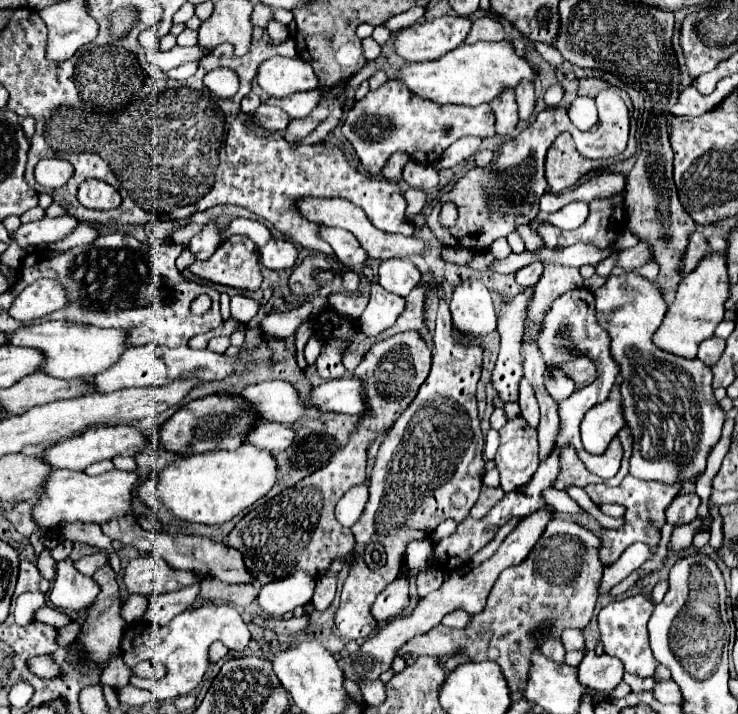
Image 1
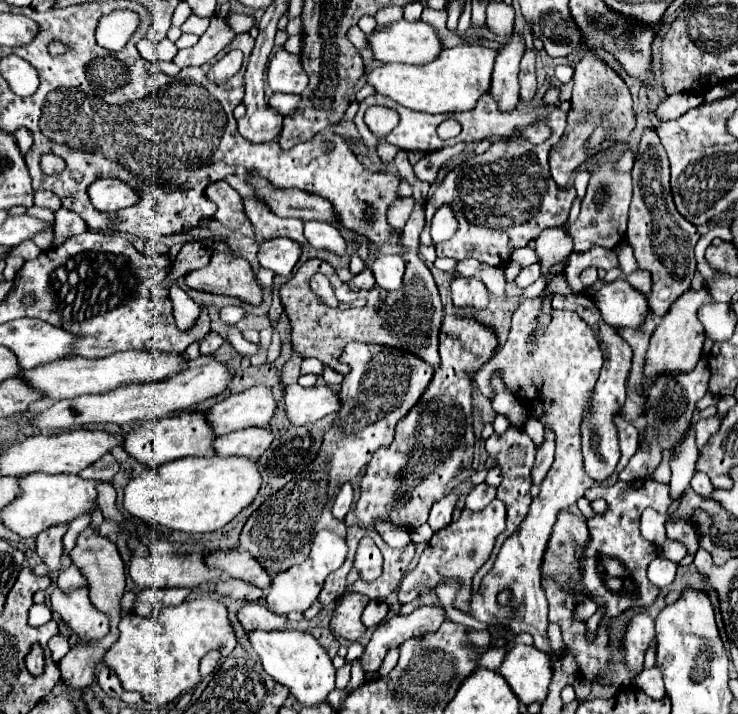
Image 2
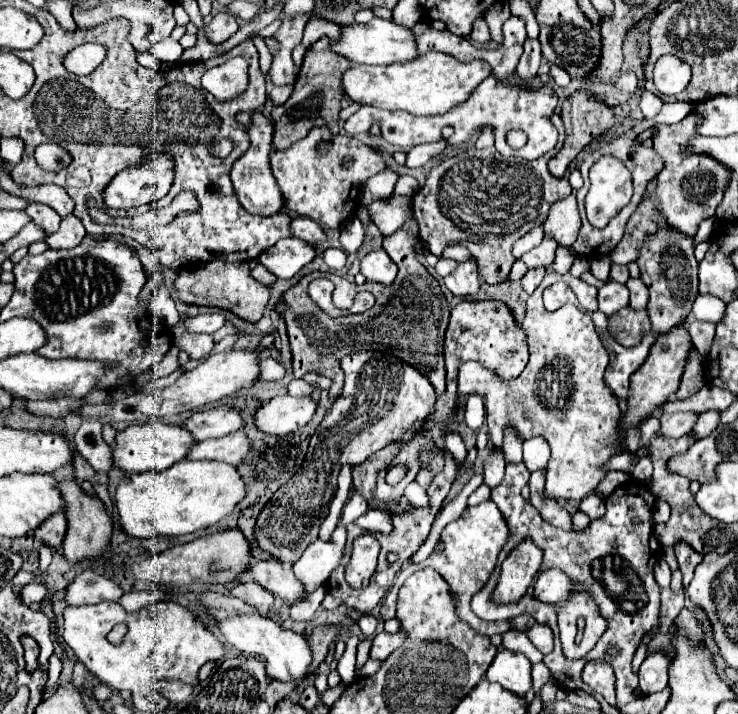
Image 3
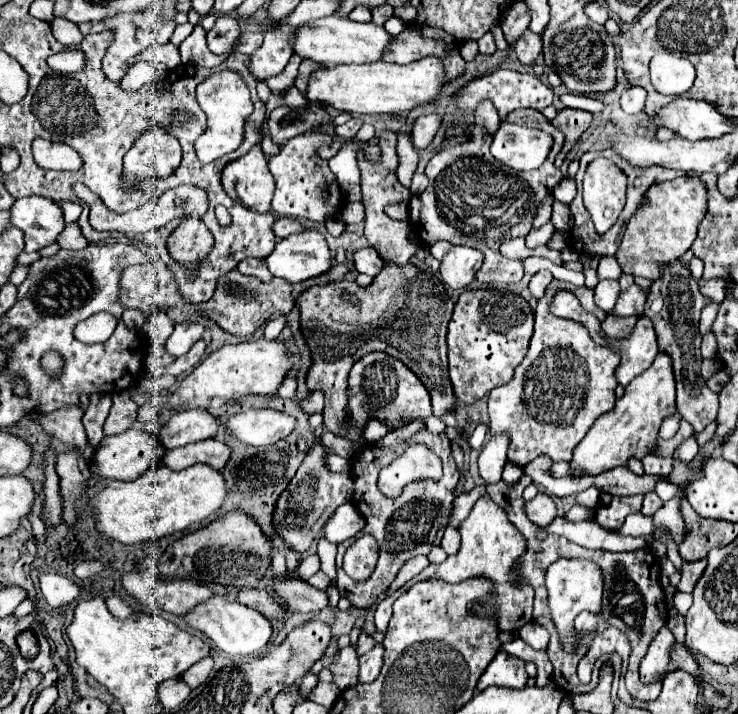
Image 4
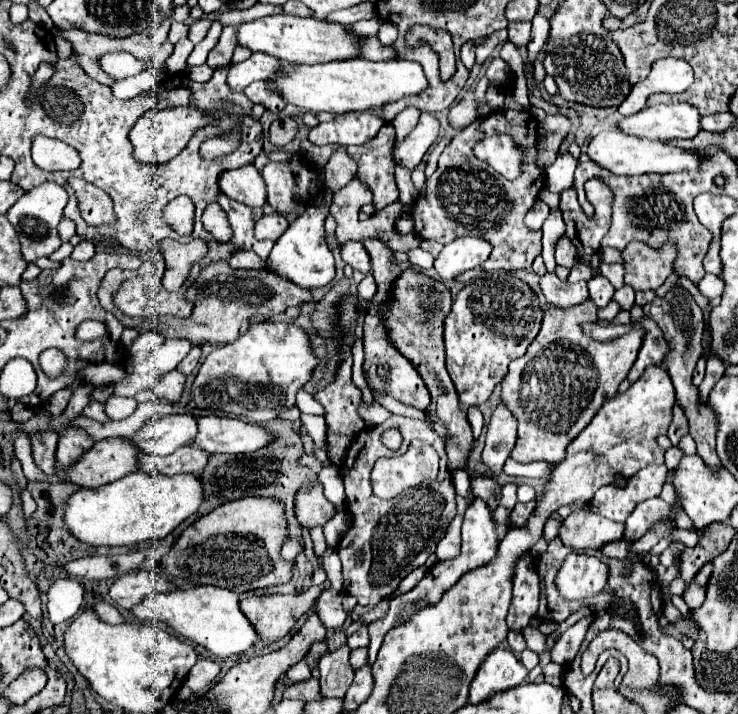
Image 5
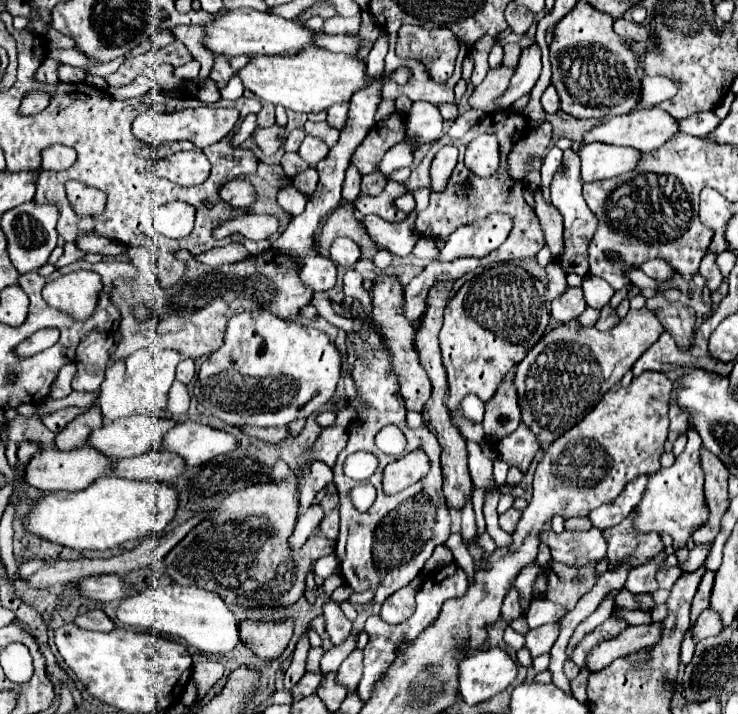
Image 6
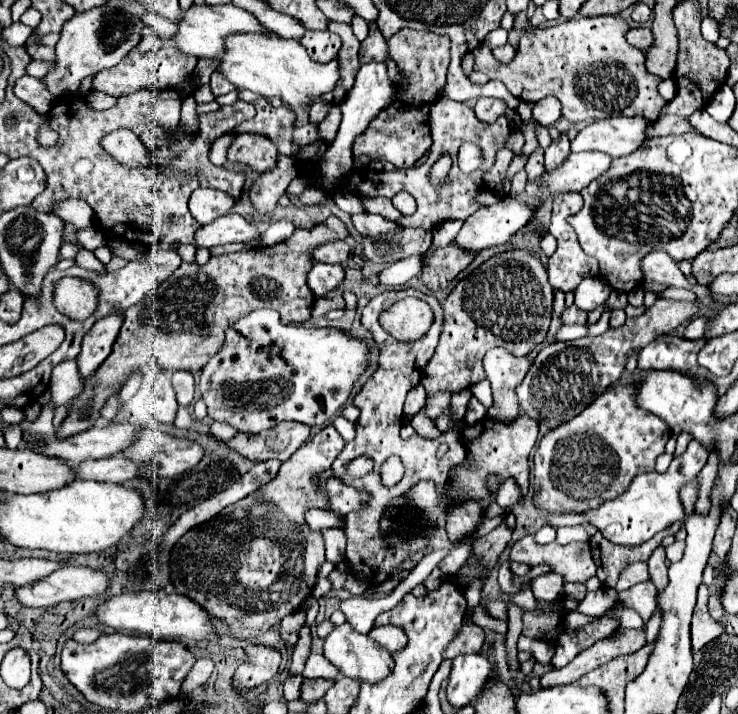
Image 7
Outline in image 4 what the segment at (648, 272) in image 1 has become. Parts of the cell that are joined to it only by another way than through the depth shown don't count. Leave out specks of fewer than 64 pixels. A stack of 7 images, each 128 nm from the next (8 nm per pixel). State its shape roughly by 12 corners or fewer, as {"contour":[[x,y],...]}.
{"contour":[[632,284],[620,294],[616,316],[642,316],[646,292]]}

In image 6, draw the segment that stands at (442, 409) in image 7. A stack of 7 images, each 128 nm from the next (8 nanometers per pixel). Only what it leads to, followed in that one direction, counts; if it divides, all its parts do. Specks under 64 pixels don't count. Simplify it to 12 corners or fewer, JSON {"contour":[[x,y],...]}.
{"contour":[[451,411],[452,422],[467,441],[480,443],[482,424],[474,424],[461,411]]}

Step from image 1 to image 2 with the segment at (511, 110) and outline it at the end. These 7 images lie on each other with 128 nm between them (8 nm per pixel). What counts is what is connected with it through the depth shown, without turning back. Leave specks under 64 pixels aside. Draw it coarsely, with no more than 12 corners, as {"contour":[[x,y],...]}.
{"contour":[[524,40],[498,50],[492,98],[502,112],[518,106]]}

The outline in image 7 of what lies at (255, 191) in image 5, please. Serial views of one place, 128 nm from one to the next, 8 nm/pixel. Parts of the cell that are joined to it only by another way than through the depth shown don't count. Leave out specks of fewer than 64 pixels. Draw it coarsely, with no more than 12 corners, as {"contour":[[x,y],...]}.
{"contour":[[196,188],[190,212],[210,224],[236,200],[216,188]]}

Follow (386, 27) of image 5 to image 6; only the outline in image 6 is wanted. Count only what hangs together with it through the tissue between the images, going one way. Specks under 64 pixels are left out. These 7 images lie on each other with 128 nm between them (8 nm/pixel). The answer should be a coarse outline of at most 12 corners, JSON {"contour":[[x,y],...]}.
{"contour":[[388,32],[374,42],[366,66],[370,76],[382,76]]}

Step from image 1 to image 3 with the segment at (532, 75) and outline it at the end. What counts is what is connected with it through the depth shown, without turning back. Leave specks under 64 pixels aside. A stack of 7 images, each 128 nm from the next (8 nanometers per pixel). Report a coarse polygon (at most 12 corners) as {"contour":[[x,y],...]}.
{"contour":[[428,52],[354,64],[344,92],[370,106],[436,116],[490,76],[484,60]]}

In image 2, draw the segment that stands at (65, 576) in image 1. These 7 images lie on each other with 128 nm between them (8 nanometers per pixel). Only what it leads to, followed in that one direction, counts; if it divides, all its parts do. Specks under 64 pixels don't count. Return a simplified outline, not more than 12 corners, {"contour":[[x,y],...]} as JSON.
{"contour":[[56,588],[52,608],[82,640],[108,632],[108,618],[92,608],[88,588]]}

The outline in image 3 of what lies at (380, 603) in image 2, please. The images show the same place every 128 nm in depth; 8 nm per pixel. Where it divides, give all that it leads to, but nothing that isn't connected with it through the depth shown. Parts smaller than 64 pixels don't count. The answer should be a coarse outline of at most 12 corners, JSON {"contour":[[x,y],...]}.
{"contour":[[360,614],[358,626],[366,636],[378,628],[374,614]]}

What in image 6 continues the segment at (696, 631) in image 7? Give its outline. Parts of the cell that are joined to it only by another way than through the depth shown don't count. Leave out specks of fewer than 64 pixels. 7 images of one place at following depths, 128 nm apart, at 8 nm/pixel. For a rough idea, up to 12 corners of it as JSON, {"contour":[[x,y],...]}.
{"contour":[[714,572],[702,576],[692,600],[690,620],[708,608]]}

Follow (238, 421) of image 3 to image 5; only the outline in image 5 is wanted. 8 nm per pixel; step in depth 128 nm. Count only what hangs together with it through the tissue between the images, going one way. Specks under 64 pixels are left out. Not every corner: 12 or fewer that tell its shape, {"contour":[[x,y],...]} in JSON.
{"contour":[[196,416],[148,420],[130,440],[142,452],[168,456],[192,444]]}

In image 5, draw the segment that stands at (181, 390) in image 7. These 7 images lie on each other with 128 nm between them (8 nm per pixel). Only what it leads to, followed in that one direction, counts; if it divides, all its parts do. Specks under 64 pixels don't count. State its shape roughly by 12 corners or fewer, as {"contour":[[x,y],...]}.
{"contour":[[194,346],[190,354],[176,366],[176,370],[188,376],[198,360],[200,346]]}

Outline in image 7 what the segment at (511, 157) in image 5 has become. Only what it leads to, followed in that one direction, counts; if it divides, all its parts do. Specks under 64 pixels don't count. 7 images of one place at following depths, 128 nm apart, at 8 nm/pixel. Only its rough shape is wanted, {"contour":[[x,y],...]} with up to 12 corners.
{"contour":[[465,142],[458,152],[464,173],[478,170],[484,162],[482,148]]}

